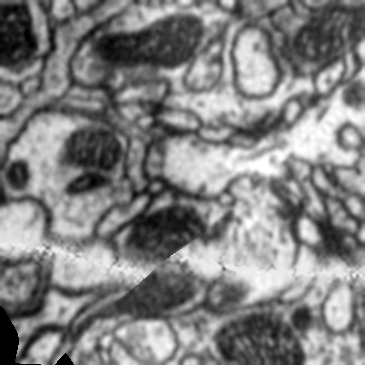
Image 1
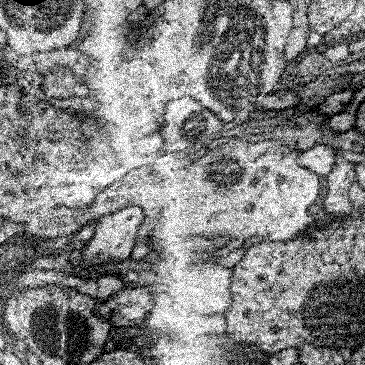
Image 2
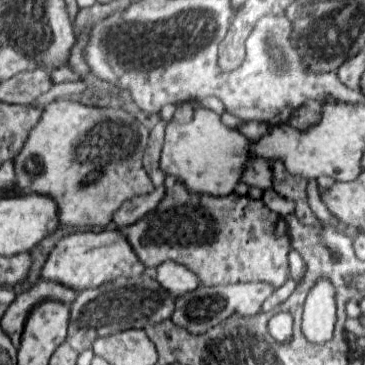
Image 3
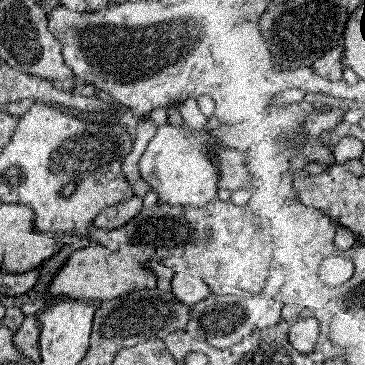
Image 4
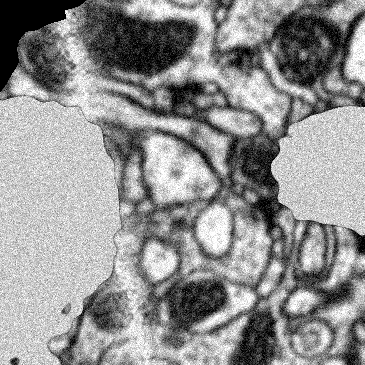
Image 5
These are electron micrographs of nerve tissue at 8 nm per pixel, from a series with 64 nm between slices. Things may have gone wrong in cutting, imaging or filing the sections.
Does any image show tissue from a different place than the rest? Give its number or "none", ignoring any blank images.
2

